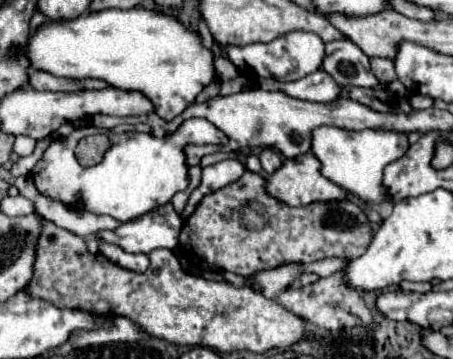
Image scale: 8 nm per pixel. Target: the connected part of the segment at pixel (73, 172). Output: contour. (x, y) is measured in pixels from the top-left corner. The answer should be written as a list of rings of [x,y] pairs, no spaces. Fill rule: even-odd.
[[[97,126],[75,128],[69,136],[61,136],[49,144],[41,160],[31,170],[31,178],[37,190],[51,198],[59,200],[71,208],[85,208],[91,214],[109,214],[121,222],[139,218],[163,204],[167,204],[175,192],[181,192],[189,184],[189,174],[185,166],[183,146],[169,138],[153,138],[153,134],[143,132],[125,132],[113,134],[105,132],[111,140],[103,160],[95,166],[81,166],[73,154],[77,142],[89,134],[99,134]]]

